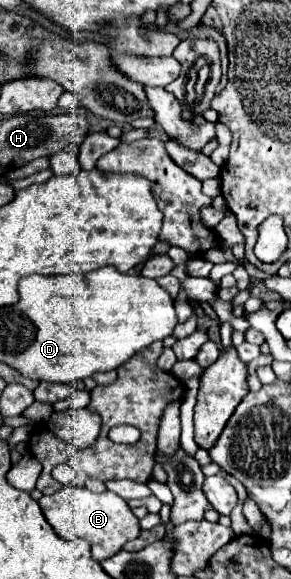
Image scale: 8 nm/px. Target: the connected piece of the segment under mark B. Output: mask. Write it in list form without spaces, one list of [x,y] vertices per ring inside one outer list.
[[[64,487],[54,495],[42,497],[38,501],[46,521],[52,525],[52,529],[64,537],[64,539],[86,539],[92,545],[92,557],[96,561],[104,561],[112,555],[116,555],[126,541],[132,541],[140,535],[138,519],[126,505],[122,497],[118,497],[112,491],[104,493],[92,493],[86,487]]]

